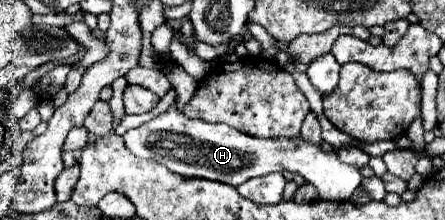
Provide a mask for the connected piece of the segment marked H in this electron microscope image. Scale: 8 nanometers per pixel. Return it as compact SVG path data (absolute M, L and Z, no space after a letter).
M177 101L171 103L171 107L161 113L159 117L151 119L149 123L143 123L139 129L129 129L123 135L125 147L143 159L151 159L157 163L163 163L169 171L185 175L185 177L201 177L201 179L209 179L209 181L219 181L219 183L227 183L227 185L241 185L251 177L261 177L273 171L291 171L291 173L301 173L311 185L315 185L319 199L325 201L347 201L351 197L351 193L361 185L363 175L361 175L361 167L357 165L347 165L343 163L335 151L325 153L319 145L307 141L305 137L297 135L297 137L277 137L277 139L263 139L263 137L253 137L253 135L245 135L229 125L213 125L213 123L205 123L201 119L189 119L183 113L179 113L177 109Z

